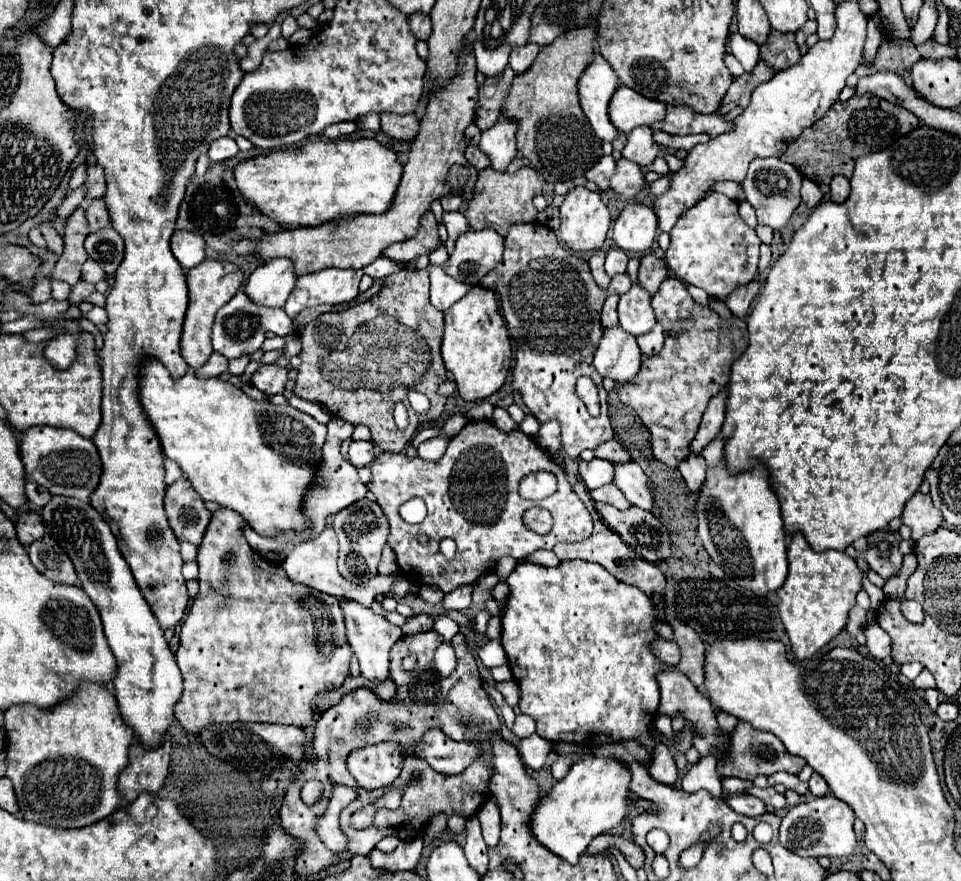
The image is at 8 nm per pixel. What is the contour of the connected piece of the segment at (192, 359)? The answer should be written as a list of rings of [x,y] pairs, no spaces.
[[[205,259],[199,267],[193,267],[187,275],[187,285],[189,285],[189,309],[183,321],[183,333],[181,333],[181,355],[187,361],[189,367],[197,369],[203,363],[207,363],[209,355],[213,353],[211,347],[211,325],[213,317],[227,299],[231,299],[243,281],[243,273],[239,267],[231,261],[225,259]]]

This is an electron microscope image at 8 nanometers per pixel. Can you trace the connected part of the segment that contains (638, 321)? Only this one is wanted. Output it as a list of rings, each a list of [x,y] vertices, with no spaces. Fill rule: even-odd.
[[[629,259],[627,275],[631,277],[631,289],[619,301],[619,325],[635,337],[645,335],[657,323],[655,313],[651,309],[651,295],[645,287],[639,287],[637,271],[639,271],[639,261]]]

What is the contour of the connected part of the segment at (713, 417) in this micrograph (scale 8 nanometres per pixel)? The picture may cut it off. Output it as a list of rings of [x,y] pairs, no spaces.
[[[721,391],[717,397],[713,397],[709,401],[707,411],[701,421],[701,427],[691,443],[691,453],[701,455],[701,451],[719,435],[723,419],[725,419],[725,401],[727,401],[727,391]]]

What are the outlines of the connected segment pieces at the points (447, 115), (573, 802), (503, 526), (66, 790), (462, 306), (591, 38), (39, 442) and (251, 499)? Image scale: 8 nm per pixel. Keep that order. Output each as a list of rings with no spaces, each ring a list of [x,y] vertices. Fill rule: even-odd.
[[[463,49],[459,55],[457,75],[445,89],[439,89],[427,103],[427,111],[421,119],[421,133],[411,145],[409,161],[403,169],[399,189],[393,197],[391,207],[379,215],[357,215],[351,219],[331,221],[319,227],[297,227],[285,229],[263,237],[253,255],[267,263],[277,257],[291,259],[295,263],[295,275],[315,273],[327,267],[337,269],[363,269],[375,261],[385,247],[395,241],[411,239],[419,227],[421,215],[431,207],[433,199],[441,199],[447,193],[463,193],[467,181],[477,181],[477,169],[465,161],[465,137],[463,131],[473,123],[477,105],[477,81],[475,81],[475,57]]]
[[[591,755],[575,763],[567,777],[557,781],[553,789],[537,801],[535,811],[529,817],[531,833],[539,845],[547,847],[547,851],[575,865],[593,837],[609,833],[627,815],[629,801],[625,795],[629,793],[629,781],[631,775],[627,767],[613,757]]]
[[[469,421],[459,435],[451,437],[445,455],[437,463],[423,461],[421,457],[407,459],[405,453],[381,453],[369,465],[369,469],[371,469],[371,481],[367,487],[369,487],[369,491],[373,491],[377,495],[377,503],[381,505],[383,513],[389,519],[391,531],[389,531],[387,543],[393,547],[393,551],[397,555],[401,573],[415,585],[435,585],[443,593],[451,593],[457,587],[475,583],[481,575],[485,575],[489,571],[489,567],[493,563],[497,563],[505,555],[509,555],[517,561],[523,561],[531,553],[535,553],[539,549],[553,549],[561,541],[569,541],[569,543],[583,541],[593,531],[593,519],[591,519],[587,507],[581,503],[581,499],[571,489],[571,483],[567,481],[567,473],[543,449],[539,449],[537,443],[529,435],[523,435],[523,431],[519,431],[519,429],[515,429],[511,433],[503,433],[491,421]],[[535,471],[555,473],[557,491],[543,501],[525,501],[517,491],[519,481],[525,475],[535,473]],[[411,497],[421,497],[427,505],[427,517],[419,525],[409,525],[399,517],[399,507],[405,501],[409,501]],[[529,507],[543,507],[553,515],[555,525],[553,525],[551,533],[537,535],[525,527],[521,517]],[[419,533],[425,533],[429,537],[427,545],[421,545],[417,541]],[[445,537],[453,539],[457,545],[457,553],[453,559],[445,559],[439,551],[439,541]]]
[[[81,683],[75,693],[51,709],[39,709],[29,703],[13,705],[5,711],[5,735],[7,777],[15,785],[15,795],[23,819],[57,825],[63,829],[75,829],[105,819],[121,805],[117,777],[129,761],[127,749],[133,741],[133,731],[121,721],[115,695],[109,687],[101,683]]]
[[[475,285],[463,299],[445,311],[441,355],[445,367],[455,377],[463,401],[483,401],[503,387],[511,367],[511,341],[493,291]]]
[[[595,27],[571,29],[559,35],[551,45],[545,45],[535,63],[521,75],[515,75],[507,99],[503,101],[501,115],[517,121],[517,149],[529,159],[531,167],[543,181],[571,181],[585,175],[599,157],[601,139],[593,133],[587,117],[581,111],[577,97],[577,81],[595,55]]]
[[[49,425],[27,429],[21,435],[21,459],[25,463],[27,477],[47,487],[53,495],[89,501],[89,495],[95,491],[101,477],[101,459],[97,447],[91,439],[81,437],[71,429]]]
[[[157,359],[143,363],[139,377],[139,395],[143,409],[153,423],[165,457],[173,459],[191,481],[191,487],[203,501],[219,503],[225,509],[239,513],[245,523],[265,537],[275,537],[287,531],[295,531],[311,539],[311,521],[303,511],[303,497],[307,495],[315,467],[321,459],[321,447],[325,443],[327,427],[313,417],[293,409],[291,405],[273,405],[269,401],[255,401],[231,383],[213,379],[197,379],[193,369],[181,379],[171,379],[169,371]]]

